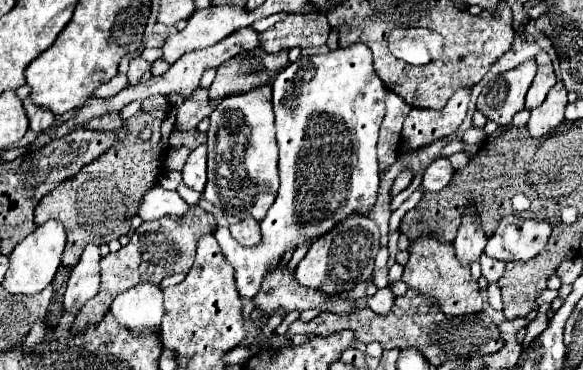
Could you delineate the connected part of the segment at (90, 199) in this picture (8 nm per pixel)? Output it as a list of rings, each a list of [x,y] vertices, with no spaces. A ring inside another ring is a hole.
[[[109,112],[93,122],[87,122],[87,128],[105,128],[115,130],[119,126],[127,126],[129,134],[123,142],[119,142],[113,150],[101,154],[93,164],[87,164],[79,174],[69,178],[67,182],[59,184],[55,190],[51,190],[35,208],[35,224],[41,226],[47,220],[57,220],[67,230],[67,246],[63,254],[63,266],[73,268],[79,262],[79,256],[87,244],[109,244],[111,240],[117,240],[119,236],[127,234],[131,230],[131,218],[137,212],[137,202],[149,190],[157,184],[159,176],[163,174],[163,160],[169,148],[173,146],[187,146],[189,150],[195,150],[197,146],[205,144],[203,132],[177,132],[173,130],[167,144],[161,144],[161,122],[163,114],[153,112],[137,112],[129,120],[121,120],[117,112]],[[151,128],[153,134],[149,140],[141,140],[141,130]]]

